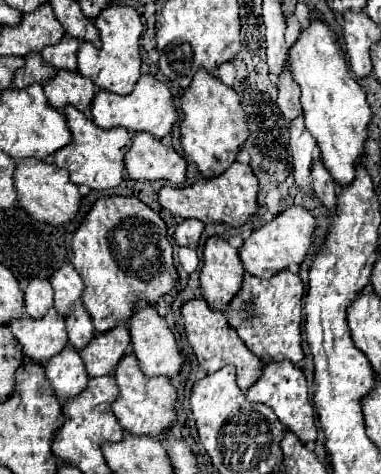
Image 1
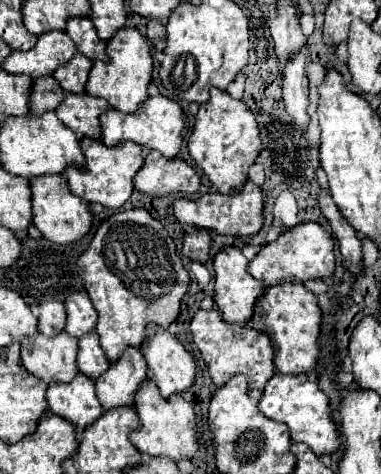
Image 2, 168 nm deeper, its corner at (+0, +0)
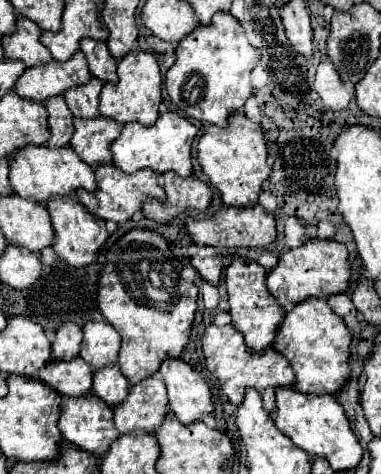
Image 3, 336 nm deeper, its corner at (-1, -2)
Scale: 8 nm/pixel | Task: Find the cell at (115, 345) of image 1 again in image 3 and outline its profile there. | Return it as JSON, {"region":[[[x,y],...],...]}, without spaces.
{"region":[[[152,376],[130,388],[126,404],[120,404],[120,408],[114,410],[114,424],[122,434],[140,430],[154,436],[168,412],[166,384],[160,376]]]}

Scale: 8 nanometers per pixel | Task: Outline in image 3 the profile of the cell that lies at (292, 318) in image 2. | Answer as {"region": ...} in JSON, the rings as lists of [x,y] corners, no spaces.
{"region":[[[306,300],[296,304],[280,324],[274,350],[290,362],[296,374],[296,386],[304,394],[338,394],[338,390],[352,378],[350,374],[350,342],[352,332],[344,320],[332,312],[326,300]]]}

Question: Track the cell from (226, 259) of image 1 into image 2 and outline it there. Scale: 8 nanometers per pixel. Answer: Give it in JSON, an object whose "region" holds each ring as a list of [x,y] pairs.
{"region":[[[235,246],[221,248],[213,258],[213,268],[215,268],[215,294],[213,294],[213,300],[215,300],[217,308],[221,310],[223,318],[227,318],[233,324],[245,324],[245,320],[251,318],[255,298],[259,298],[261,292],[265,290],[265,286],[261,282],[253,280],[251,274],[247,274],[247,262],[249,260]]]}

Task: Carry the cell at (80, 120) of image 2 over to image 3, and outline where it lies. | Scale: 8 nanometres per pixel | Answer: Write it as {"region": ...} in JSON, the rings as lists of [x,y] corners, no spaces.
{"region":[[[74,120],[74,136],[70,146],[92,168],[100,164],[112,164],[110,146],[118,138],[122,126],[114,120]]]}

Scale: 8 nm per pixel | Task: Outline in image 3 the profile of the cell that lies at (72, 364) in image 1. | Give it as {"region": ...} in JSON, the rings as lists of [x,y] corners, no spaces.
{"region":[[[98,396],[94,400],[62,400],[64,412],[58,422],[60,432],[72,446],[102,458],[120,436],[112,420],[112,408],[106,408]]]}

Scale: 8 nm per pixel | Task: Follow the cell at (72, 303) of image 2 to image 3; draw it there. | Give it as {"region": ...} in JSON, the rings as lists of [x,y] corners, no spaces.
{"region":[[[90,322],[84,324],[84,340],[80,356],[92,366],[92,370],[100,370],[104,366],[116,364],[120,352],[120,334],[108,322]]]}

